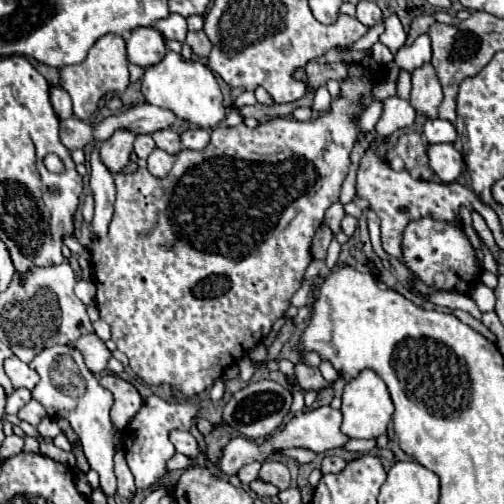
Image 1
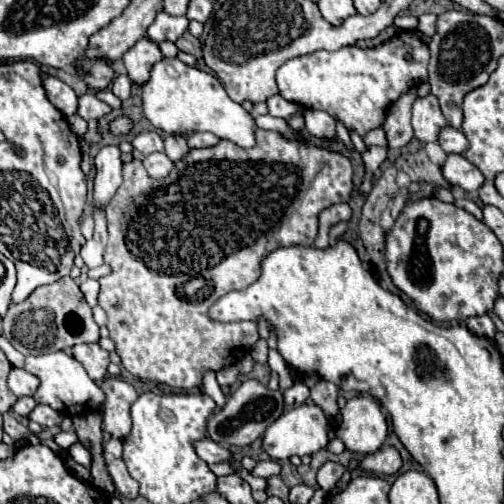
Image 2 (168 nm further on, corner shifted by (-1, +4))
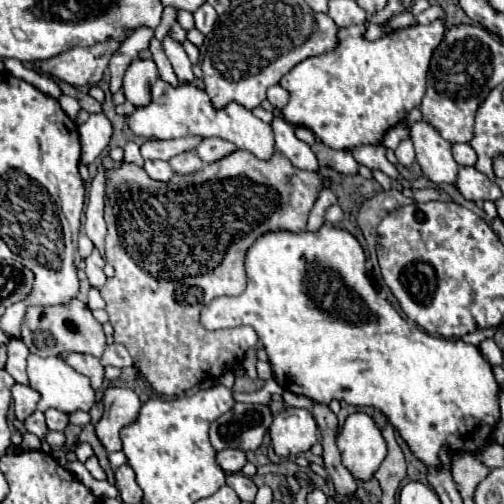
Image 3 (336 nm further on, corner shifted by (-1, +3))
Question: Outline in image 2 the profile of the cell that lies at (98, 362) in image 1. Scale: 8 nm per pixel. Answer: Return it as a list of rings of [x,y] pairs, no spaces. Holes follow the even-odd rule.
[[[99,343],[75,345],[73,347],[73,357],[87,369],[87,373],[93,381],[105,379],[107,365],[109,365],[109,353]]]

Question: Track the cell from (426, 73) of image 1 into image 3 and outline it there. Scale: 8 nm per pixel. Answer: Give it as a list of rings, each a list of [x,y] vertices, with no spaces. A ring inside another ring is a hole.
[[[425,120],[411,124],[411,140],[415,144],[417,164],[421,166],[423,176],[435,184],[455,184],[459,164],[451,154],[451,144]]]

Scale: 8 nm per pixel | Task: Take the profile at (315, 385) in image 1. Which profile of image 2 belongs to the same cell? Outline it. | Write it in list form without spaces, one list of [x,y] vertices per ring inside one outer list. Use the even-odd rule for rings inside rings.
[[[317,381],[313,387],[311,387],[311,399],[325,411],[325,415],[329,417],[331,423],[335,423],[335,417],[337,417],[337,395],[339,395],[339,387],[333,385],[331,381]]]

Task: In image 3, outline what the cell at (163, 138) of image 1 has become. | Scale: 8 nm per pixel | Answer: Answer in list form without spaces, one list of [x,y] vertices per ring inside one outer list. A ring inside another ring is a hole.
[[[183,152],[175,158],[171,158],[169,164],[177,174],[193,174],[193,170],[201,170],[201,166],[203,166],[201,158],[197,158],[195,152]]]

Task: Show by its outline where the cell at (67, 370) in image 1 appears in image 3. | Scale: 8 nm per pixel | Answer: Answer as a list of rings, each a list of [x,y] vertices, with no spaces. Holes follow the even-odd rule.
[[[29,354],[27,358],[27,374],[29,374],[29,384],[33,390],[37,390],[41,394],[41,400],[37,404],[37,410],[45,412],[47,408],[57,408],[61,412],[75,412],[75,410],[91,410],[91,406],[95,404],[95,392],[89,384],[89,378],[77,374],[63,358],[59,356],[49,356],[49,358],[41,358],[35,354]]]

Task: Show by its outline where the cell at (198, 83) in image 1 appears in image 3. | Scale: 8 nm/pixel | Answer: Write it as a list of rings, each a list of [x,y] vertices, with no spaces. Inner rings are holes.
[[[157,80],[151,88],[151,102],[143,108],[137,108],[129,116],[129,128],[135,136],[145,140],[171,140],[183,136],[217,136],[223,140],[233,142],[241,150],[249,150],[259,160],[269,160],[275,154],[275,140],[273,130],[269,124],[261,122],[253,116],[251,110],[243,108],[241,104],[231,102],[229,106],[215,110],[211,106],[209,96],[195,88],[193,84],[181,84],[179,88],[171,88],[163,80]]]

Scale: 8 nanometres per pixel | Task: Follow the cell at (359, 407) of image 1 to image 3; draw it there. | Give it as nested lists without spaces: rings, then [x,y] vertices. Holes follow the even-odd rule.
[[[351,414],[337,436],[343,466],[355,480],[369,482],[379,470],[387,454],[387,444],[373,418],[367,414]]]

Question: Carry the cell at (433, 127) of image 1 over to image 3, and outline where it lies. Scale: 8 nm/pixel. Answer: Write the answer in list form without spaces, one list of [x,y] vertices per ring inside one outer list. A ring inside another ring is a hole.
[[[455,144],[453,146],[453,158],[461,166],[475,166],[475,162],[477,162],[477,154],[469,144]]]

